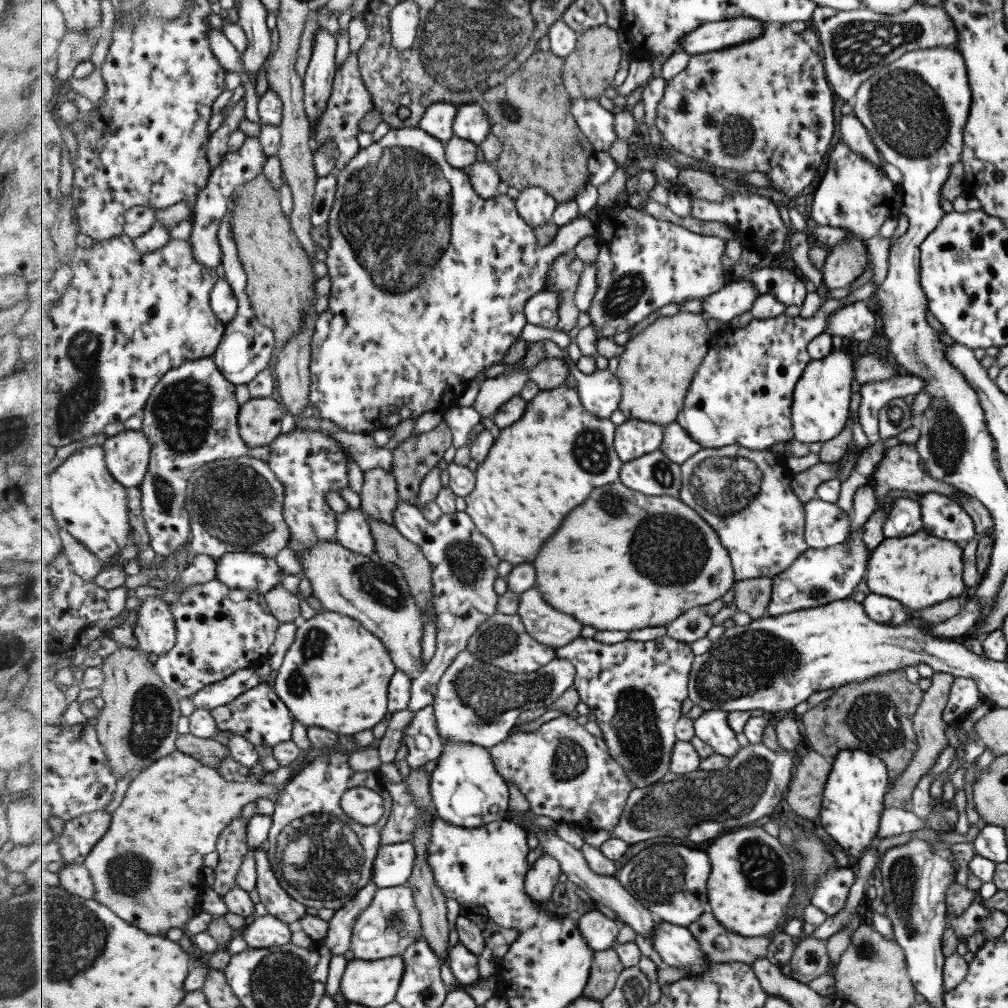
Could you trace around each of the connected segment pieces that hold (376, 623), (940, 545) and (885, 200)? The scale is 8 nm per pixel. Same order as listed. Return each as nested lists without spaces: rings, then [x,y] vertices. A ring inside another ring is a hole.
[[[321,542],[313,548],[307,548],[303,552],[303,560],[300,561],[303,568],[303,577],[311,583],[313,596],[324,605],[325,610],[341,613],[362,622],[367,630],[373,631],[391,653],[395,666],[407,671],[411,678],[419,675],[425,668],[423,658],[423,614],[418,607],[416,599],[411,595],[407,579],[399,565],[387,562],[377,551],[372,555],[355,553],[339,542]]]
[[[922,529],[907,537],[884,538],[869,552],[864,591],[893,598],[911,610],[939,605],[947,598],[960,596],[964,590],[961,555],[960,545],[930,536]]]
[[[838,140],[835,143],[835,147],[831,149],[830,157],[827,159],[826,173],[823,174],[819,185],[815,187],[811,200],[809,217],[812,221],[815,221],[815,224],[849,230],[849,232],[863,241],[877,235],[881,224],[888,218],[897,216],[901,208],[900,187],[889,181],[881,167],[875,167],[865,157],[861,157],[861,155],[851,151],[841,140]]]

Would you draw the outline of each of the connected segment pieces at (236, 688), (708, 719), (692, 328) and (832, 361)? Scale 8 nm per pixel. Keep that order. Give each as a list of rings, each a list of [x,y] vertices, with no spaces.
[[[249,667],[232,674],[229,678],[206,686],[191,697],[196,708],[213,710],[233,702],[244,692],[261,684],[261,675],[254,667]]]
[[[705,710],[694,720],[694,727],[696,736],[712,746],[717,754],[732,759],[742,749],[731,728],[729,711]]]
[[[679,310],[674,315],[657,318],[631,338],[618,358],[616,372],[622,386],[619,408],[625,416],[663,426],[677,421],[679,412],[685,408],[695,374],[709,352],[711,337],[707,320],[701,312]]]
[[[832,349],[825,358],[811,360],[807,364],[807,374],[803,374],[803,382],[798,382],[794,392],[794,405],[792,408],[793,430],[795,438],[803,444],[809,442],[825,442],[837,436],[847,422],[849,410],[849,384],[853,378],[851,372],[851,358],[845,352]]]

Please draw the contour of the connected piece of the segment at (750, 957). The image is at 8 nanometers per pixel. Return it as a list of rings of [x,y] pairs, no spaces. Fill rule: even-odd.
[[[793,898],[789,902],[789,910],[787,910],[787,920],[781,924],[781,928],[777,930],[775,935],[771,937],[745,937],[739,934],[736,934],[732,930],[729,930],[726,926],[723,926],[723,923],[719,922],[719,919],[711,912],[709,909],[708,912],[703,913],[703,916],[699,918],[697,922],[693,922],[689,927],[691,933],[695,936],[695,939],[698,939],[699,945],[702,947],[704,956],[709,963],[725,963],[725,962],[743,962],[744,964],[752,965],[755,960],[758,960],[759,957],[767,958],[768,957],[768,947],[771,945],[771,942],[781,931],[786,930],[787,923],[791,921],[793,912]]]

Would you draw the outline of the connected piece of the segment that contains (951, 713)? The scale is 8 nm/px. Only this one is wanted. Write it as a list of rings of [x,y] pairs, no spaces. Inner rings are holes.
[[[954,678],[949,689],[945,708],[941,711],[941,718],[946,724],[952,724],[958,719],[962,719],[981,700],[982,697],[977,690],[975,681],[968,678]]]

